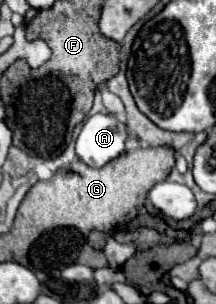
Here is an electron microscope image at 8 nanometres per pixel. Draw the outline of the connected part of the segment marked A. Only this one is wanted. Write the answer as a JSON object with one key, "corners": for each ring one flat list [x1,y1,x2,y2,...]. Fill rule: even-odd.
{"corners":[[110,113,92,115,76,139,76,155,90,167,102,167,126,151,126,139,124,121]]}

